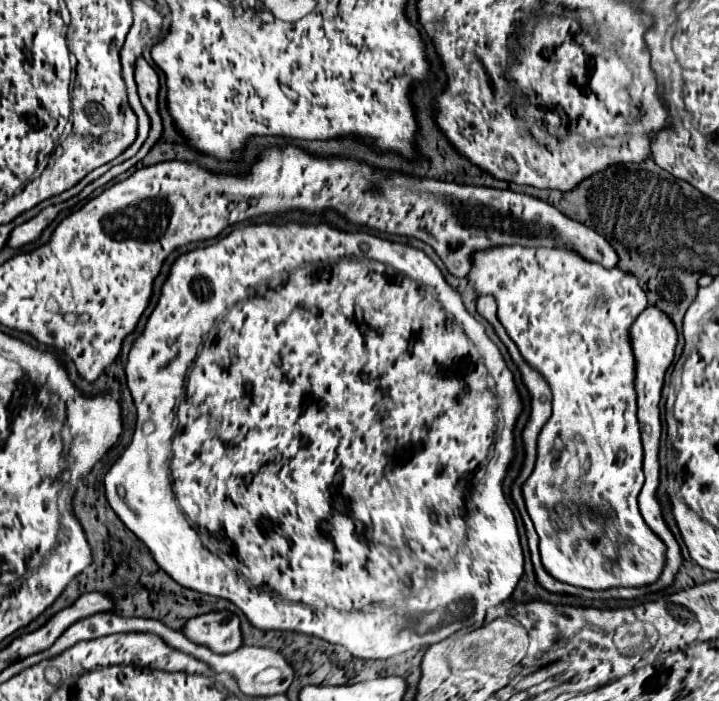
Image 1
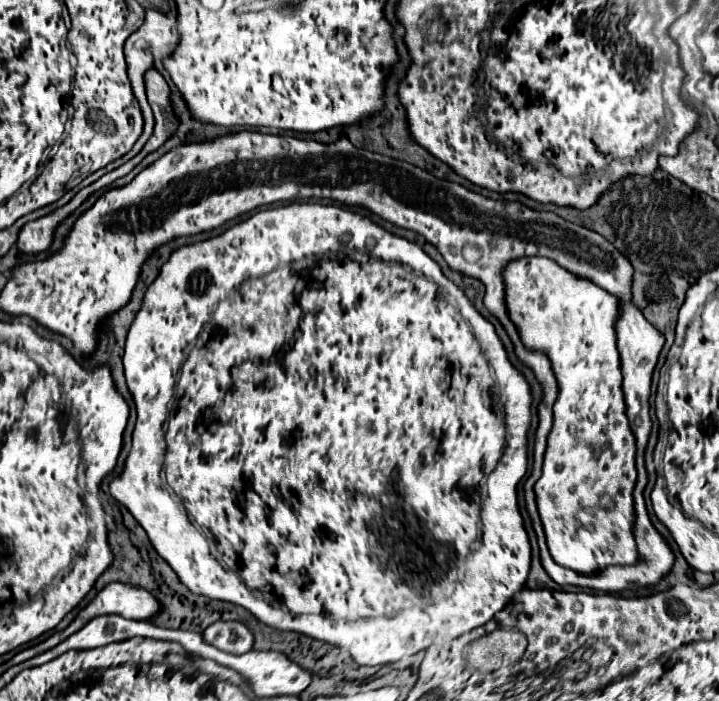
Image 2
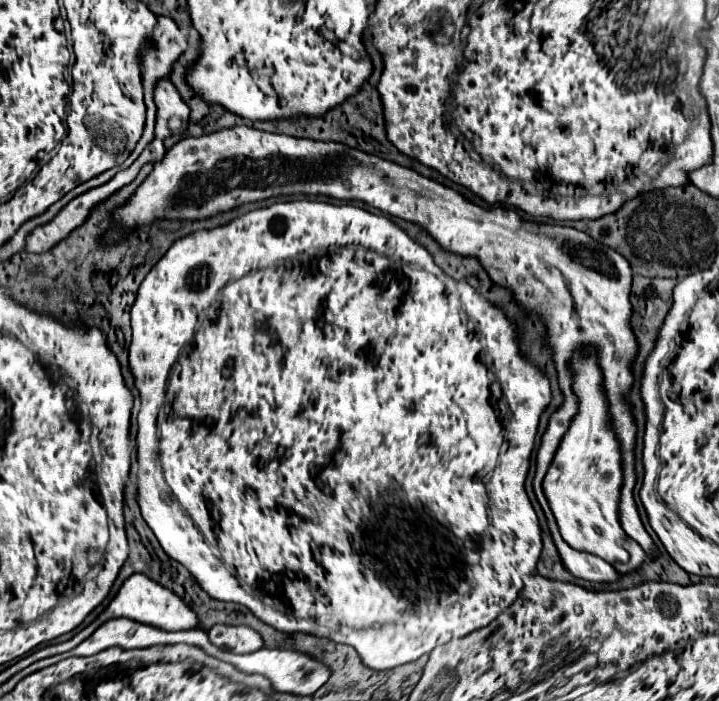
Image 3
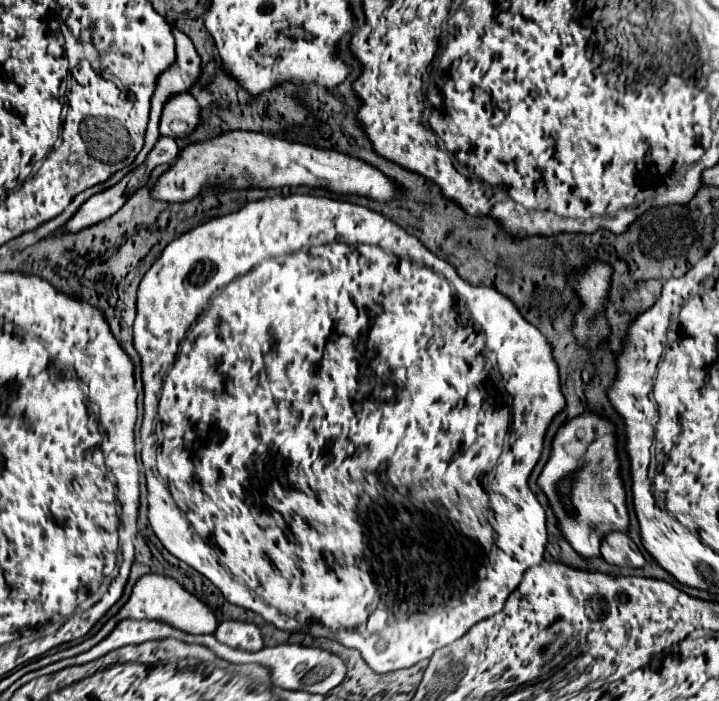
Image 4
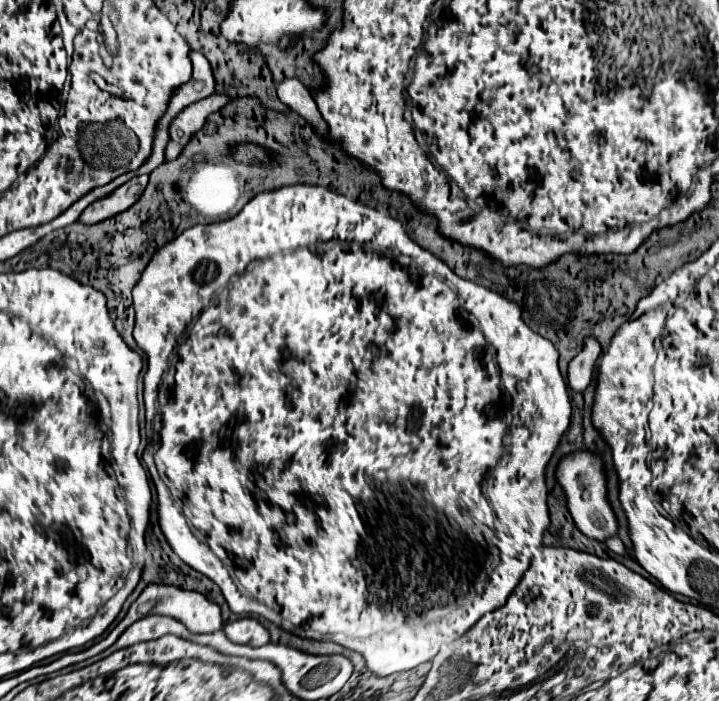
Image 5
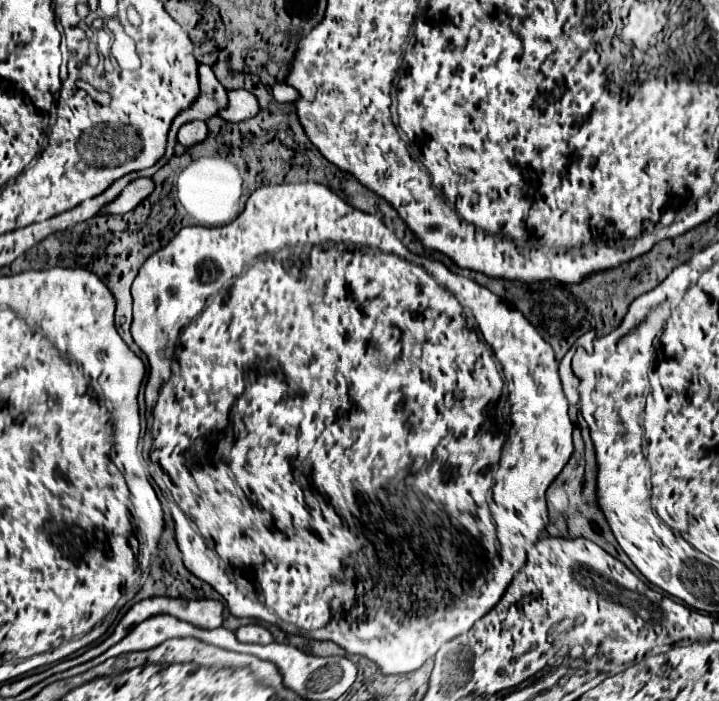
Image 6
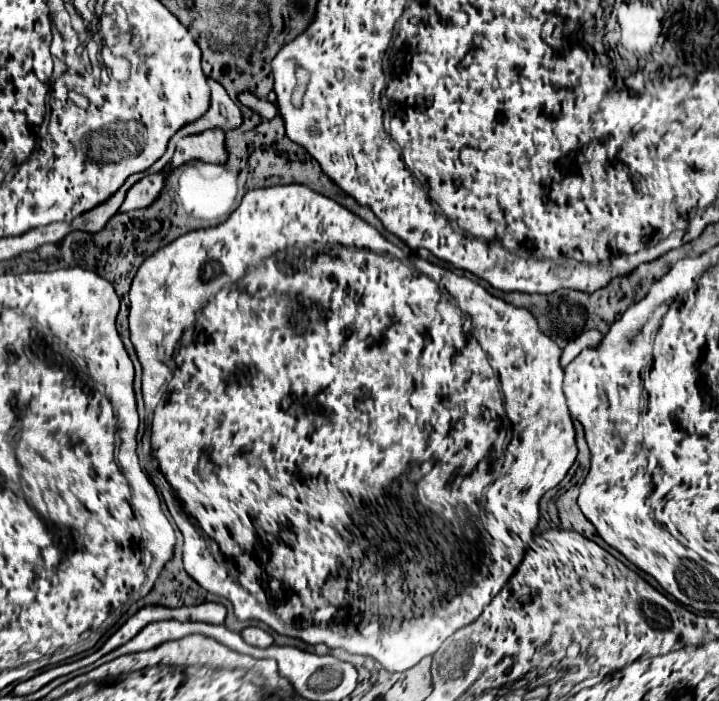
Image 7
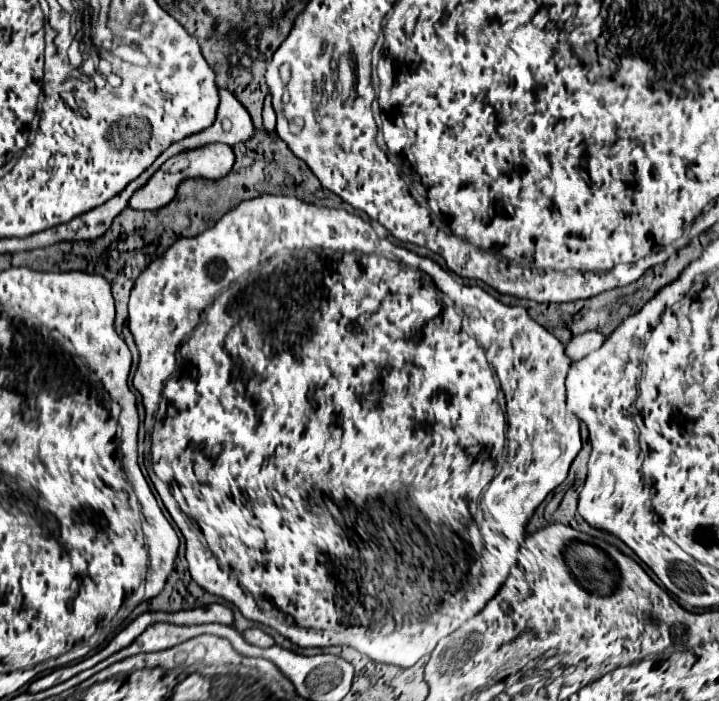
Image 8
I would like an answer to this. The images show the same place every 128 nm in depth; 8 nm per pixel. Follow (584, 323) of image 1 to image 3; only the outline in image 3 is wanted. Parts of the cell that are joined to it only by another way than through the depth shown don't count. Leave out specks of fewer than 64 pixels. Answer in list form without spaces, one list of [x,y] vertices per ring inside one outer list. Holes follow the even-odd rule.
[[[588,348],[588,352],[576,352],[572,368],[576,372],[574,392],[580,398],[580,410],[574,416],[570,430],[566,432],[544,478],[544,494],[556,516],[560,534],[568,540],[568,544],[572,544],[572,548],[592,552],[610,564],[628,562],[630,556],[624,548],[626,534],[618,522],[618,496],[622,484],[620,446],[610,428],[608,402],[592,348]]]

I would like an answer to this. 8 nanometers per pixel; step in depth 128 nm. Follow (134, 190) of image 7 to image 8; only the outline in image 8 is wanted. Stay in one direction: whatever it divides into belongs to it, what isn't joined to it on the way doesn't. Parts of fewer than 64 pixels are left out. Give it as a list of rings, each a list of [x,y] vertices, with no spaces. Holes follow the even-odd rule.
[[[210,144],[204,148],[198,148],[196,152],[184,152],[180,156],[172,156],[172,160],[164,162],[160,170],[152,176],[152,180],[140,188],[140,192],[134,192],[130,200],[130,208],[134,210],[158,210],[166,206],[174,196],[180,186],[180,182],[190,180],[190,178],[206,178],[206,180],[220,180],[224,178],[234,164],[234,152],[226,144]]]

